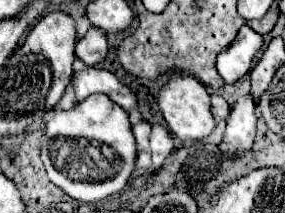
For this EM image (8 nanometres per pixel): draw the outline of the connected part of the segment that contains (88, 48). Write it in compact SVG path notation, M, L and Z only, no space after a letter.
M91 26L89 32L77 42L75 52L87 66L95 66L107 56L107 34L101 28Z

